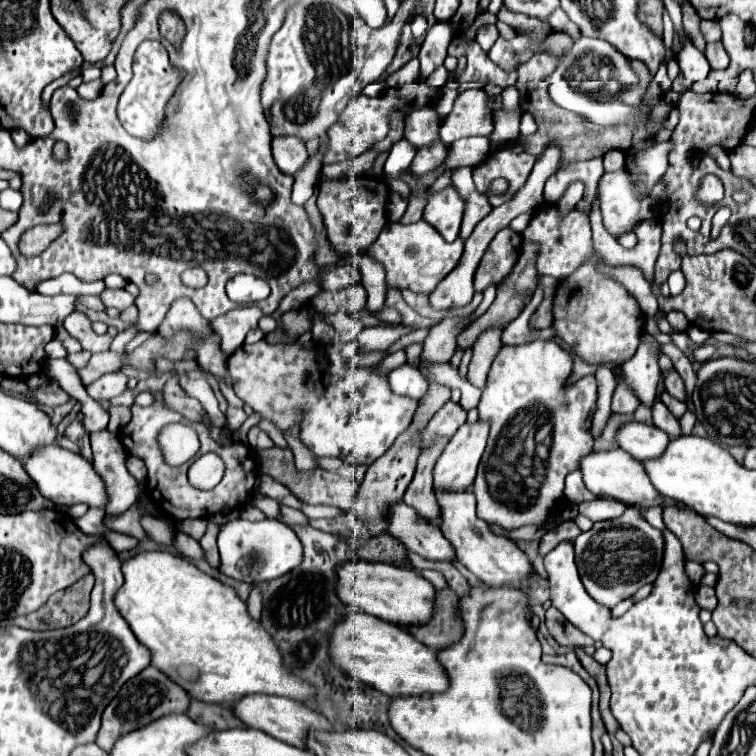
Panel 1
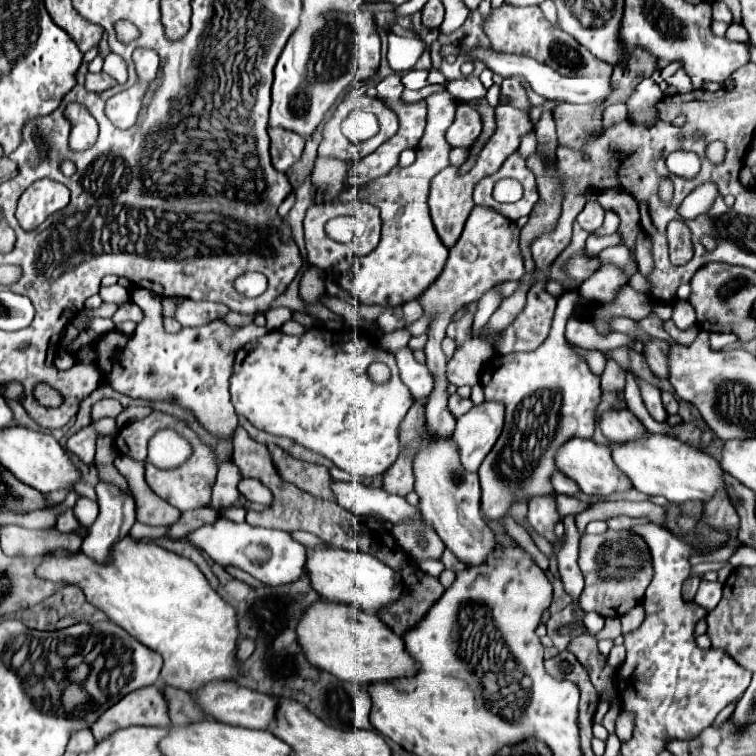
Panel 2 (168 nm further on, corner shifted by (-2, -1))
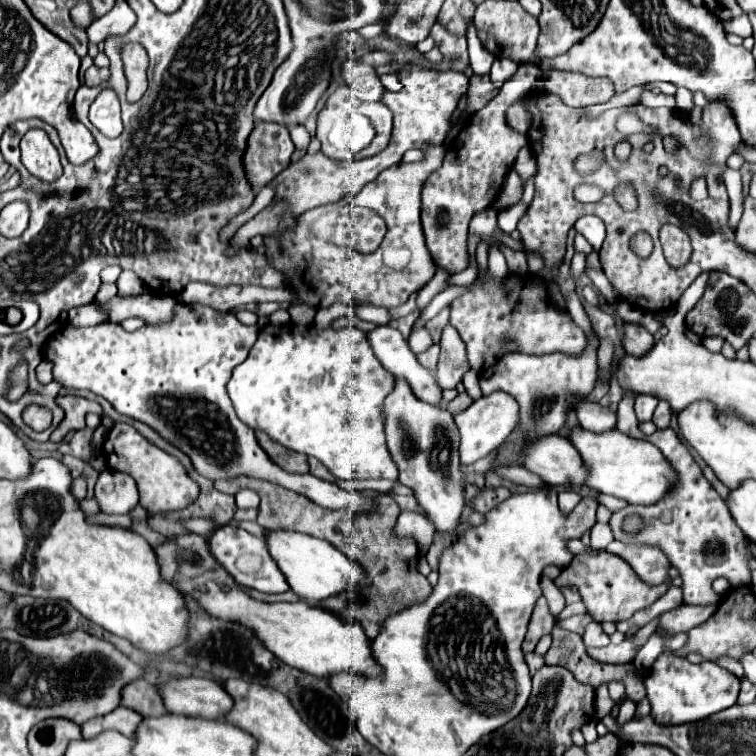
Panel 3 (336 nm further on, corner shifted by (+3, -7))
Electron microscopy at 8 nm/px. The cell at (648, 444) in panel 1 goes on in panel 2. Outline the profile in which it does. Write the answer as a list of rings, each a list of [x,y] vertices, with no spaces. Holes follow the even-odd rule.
[[[626,407],[604,413],[600,419],[600,429],[610,443],[618,443],[618,445],[644,437],[648,433],[646,429],[642,429],[638,417],[634,417],[634,413],[630,413]]]

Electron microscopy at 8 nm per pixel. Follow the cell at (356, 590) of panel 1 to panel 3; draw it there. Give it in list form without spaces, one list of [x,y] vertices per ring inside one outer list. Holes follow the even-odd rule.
[[[285,529],[267,531],[263,539],[265,545],[269,547],[269,555],[273,555],[273,561],[285,575],[291,591],[297,593],[301,599],[305,599],[309,605],[315,605],[331,595],[337,595],[355,583],[357,585],[365,583],[363,567],[359,567],[359,563],[355,561],[349,561],[339,549],[335,549],[331,543],[323,539],[309,537],[305,533],[285,531]]]

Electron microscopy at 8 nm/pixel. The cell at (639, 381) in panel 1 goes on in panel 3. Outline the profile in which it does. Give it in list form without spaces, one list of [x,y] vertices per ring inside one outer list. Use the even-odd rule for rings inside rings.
[[[631,395],[623,397],[623,401],[619,403],[617,429],[623,431],[625,435],[631,435],[635,439],[647,439],[649,443],[657,445],[657,449],[663,453],[663,457],[677,471],[677,481],[675,481],[673,489],[653,505],[627,505],[625,509],[615,511],[609,521],[609,527],[615,535],[615,539],[623,541],[623,543],[643,543],[649,539],[653,547],[659,547],[665,553],[665,557],[669,559],[671,567],[675,567],[683,579],[683,583],[681,583],[683,603],[715,605],[717,595],[711,589],[711,583],[717,577],[725,577],[733,587],[749,587],[751,585],[749,561],[753,559],[753,553],[749,551],[749,539],[735,525],[725,501],[717,495],[717,491],[713,491],[711,483],[703,477],[701,467],[691,457],[687,445],[679,439],[679,435],[673,429],[655,431],[649,437],[643,435],[639,431],[639,421],[633,411]],[[631,513],[641,515],[645,521],[645,527],[637,535],[627,535],[621,529],[623,519]]]

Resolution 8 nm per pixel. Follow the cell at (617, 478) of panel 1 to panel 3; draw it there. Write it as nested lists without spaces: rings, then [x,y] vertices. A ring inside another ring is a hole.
[[[549,435],[537,443],[529,443],[529,447],[521,451],[519,465],[549,485],[585,485],[587,469],[583,459],[561,435]]]

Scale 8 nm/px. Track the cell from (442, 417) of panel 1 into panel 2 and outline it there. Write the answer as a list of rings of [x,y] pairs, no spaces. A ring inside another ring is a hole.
[[[456,393],[450,395],[450,399],[448,399],[448,409],[450,409],[450,413],[452,413],[456,419],[462,417],[462,415],[466,415],[466,413],[470,411],[470,407],[472,407],[472,401],[470,401],[470,399],[462,399],[462,397],[458,397]]]

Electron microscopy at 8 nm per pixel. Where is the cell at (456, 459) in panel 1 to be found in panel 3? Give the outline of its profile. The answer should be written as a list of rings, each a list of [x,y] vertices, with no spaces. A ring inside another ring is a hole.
[[[503,391],[483,395],[481,399],[473,401],[473,405],[469,409],[455,415],[455,423],[457,423],[459,433],[461,433],[461,447],[459,447],[461,463],[465,463],[465,465],[475,463],[477,459],[489,455],[493,449],[497,449],[507,439],[507,435],[515,429],[517,415],[519,415],[517,401]]]

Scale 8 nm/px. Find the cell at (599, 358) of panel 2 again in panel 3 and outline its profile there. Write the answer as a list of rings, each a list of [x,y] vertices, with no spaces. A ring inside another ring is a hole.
[[[479,269],[477,279],[467,285],[467,291],[451,303],[449,323],[459,331],[467,345],[467,359],[473,371],[493,367],[507,353],[567,353],[579,355],[585,345],[585,333],[567,311],[555,307],[547,285],[533,273],[517,275],[509,271],[503,279],[493,279],[489,269]]]

